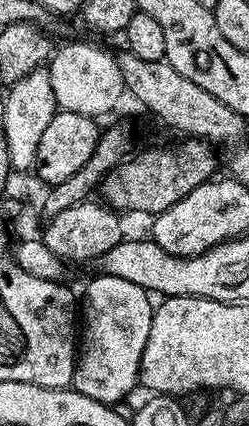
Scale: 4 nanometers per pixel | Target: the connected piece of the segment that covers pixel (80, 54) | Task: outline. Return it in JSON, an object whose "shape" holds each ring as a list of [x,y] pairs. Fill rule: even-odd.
{"shape":[[[69,43],[58,51],[56,48],[55,54],[48,60],[47,70],[51,89],[55,89],[55,101],[63,111],[102,117],[120,101],[126,90],[118,56],[93,43]]]}

